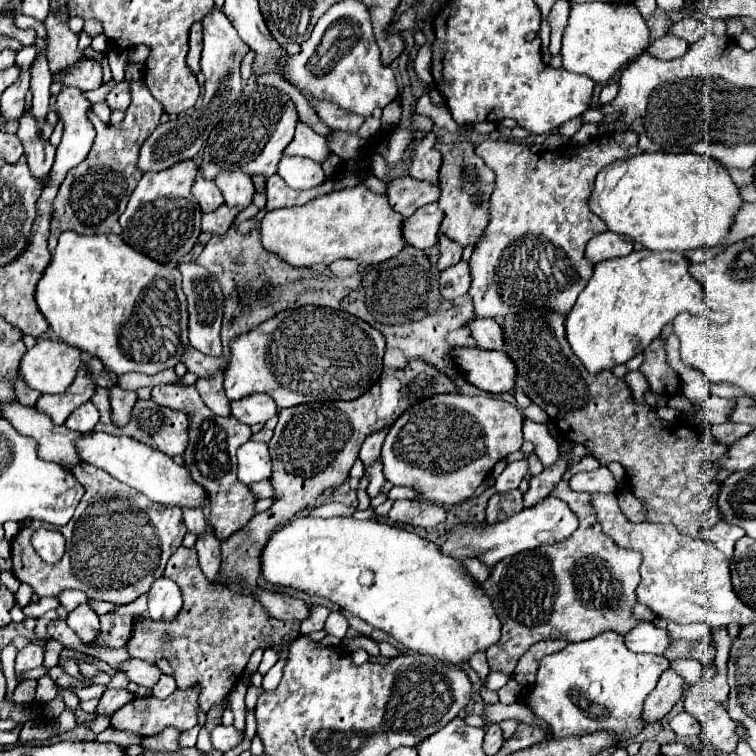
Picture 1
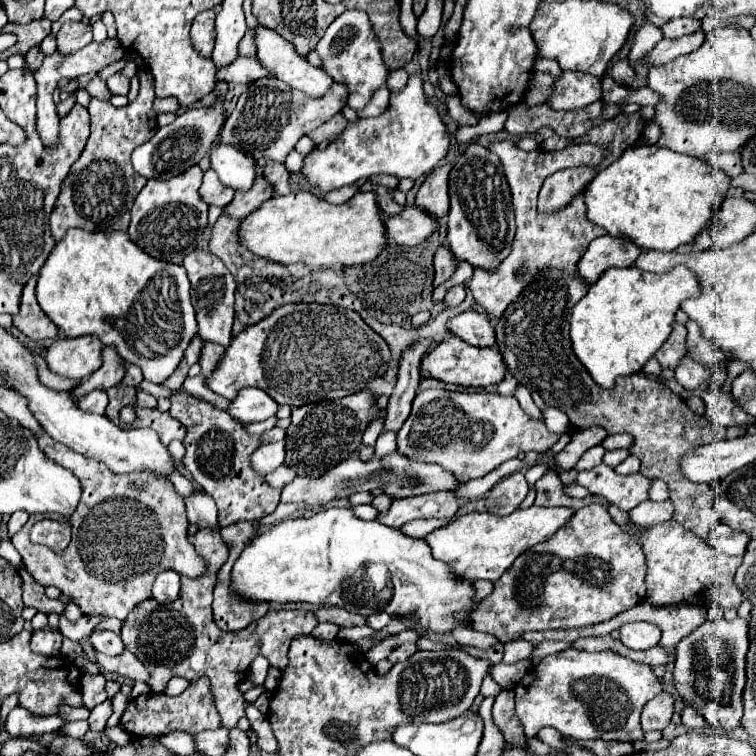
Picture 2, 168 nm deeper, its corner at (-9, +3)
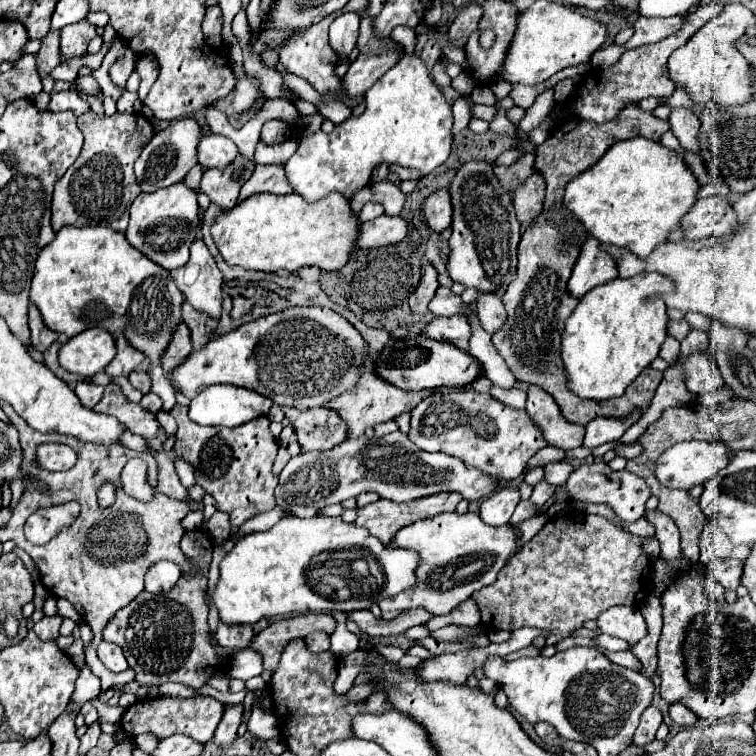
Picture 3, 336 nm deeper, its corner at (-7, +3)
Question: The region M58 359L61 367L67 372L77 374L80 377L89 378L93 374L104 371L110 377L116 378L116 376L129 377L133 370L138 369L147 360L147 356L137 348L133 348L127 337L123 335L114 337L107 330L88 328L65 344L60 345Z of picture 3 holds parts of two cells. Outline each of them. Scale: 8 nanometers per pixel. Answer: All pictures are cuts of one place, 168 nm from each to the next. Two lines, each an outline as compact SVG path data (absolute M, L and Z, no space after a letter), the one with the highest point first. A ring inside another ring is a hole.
M88 328L60 345L59 364L67 372L89 378L105 371L117 354L116 337L101 328Z
M123 335L116 337L116 347L117 354L104 371L110 377L129 377L129 374L131 374L133 370L138 369L138 367L147 360L146 354L142 354L137 348L133 348L129 340L127 340L127 337Z

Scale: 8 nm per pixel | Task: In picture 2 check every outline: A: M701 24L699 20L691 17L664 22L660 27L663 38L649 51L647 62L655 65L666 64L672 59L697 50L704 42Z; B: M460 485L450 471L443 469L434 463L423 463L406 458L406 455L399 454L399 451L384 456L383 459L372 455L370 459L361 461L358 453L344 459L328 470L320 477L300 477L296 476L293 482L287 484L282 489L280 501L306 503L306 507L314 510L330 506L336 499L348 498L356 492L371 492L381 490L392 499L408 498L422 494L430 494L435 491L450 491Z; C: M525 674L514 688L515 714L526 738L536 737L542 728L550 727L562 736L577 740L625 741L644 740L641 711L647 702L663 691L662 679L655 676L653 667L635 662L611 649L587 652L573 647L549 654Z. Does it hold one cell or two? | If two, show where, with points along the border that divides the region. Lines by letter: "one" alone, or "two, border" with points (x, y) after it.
A: two, border (700, 29), (678, 38), (663, 37)
B: one
C: one

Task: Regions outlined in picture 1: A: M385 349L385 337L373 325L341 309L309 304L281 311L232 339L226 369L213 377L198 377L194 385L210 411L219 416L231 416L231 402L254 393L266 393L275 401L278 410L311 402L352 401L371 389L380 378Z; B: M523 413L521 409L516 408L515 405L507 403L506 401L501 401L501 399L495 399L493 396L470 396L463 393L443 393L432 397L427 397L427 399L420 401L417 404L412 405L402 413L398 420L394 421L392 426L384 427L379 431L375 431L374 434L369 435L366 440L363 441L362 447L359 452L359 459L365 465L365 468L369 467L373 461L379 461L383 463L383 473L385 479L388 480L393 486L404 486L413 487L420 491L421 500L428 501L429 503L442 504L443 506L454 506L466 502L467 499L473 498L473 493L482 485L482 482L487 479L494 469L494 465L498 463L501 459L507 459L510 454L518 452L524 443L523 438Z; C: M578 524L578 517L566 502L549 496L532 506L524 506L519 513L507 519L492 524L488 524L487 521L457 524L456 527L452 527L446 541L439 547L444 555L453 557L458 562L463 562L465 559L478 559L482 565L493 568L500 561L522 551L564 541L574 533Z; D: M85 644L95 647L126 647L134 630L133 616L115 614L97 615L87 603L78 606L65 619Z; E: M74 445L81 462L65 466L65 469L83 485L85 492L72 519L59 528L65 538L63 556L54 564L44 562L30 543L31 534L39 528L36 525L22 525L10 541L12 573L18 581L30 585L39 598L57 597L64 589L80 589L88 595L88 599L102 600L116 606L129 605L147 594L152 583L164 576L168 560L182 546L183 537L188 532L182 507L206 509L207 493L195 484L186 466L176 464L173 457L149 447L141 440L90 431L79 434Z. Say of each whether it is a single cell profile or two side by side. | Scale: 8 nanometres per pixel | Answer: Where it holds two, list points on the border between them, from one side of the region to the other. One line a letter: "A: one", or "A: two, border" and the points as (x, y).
A: two, border (223, 372), (222, 392), (230, 402)
B: two, border (389, 427), (380, 447), (381, 459)
C: one
D: two, border (99, 616), (100, 632), (96, 640), (91, 644)
E: two, border (81, 462), (85, 461), (101, 468), (151, 500), (181, 508)

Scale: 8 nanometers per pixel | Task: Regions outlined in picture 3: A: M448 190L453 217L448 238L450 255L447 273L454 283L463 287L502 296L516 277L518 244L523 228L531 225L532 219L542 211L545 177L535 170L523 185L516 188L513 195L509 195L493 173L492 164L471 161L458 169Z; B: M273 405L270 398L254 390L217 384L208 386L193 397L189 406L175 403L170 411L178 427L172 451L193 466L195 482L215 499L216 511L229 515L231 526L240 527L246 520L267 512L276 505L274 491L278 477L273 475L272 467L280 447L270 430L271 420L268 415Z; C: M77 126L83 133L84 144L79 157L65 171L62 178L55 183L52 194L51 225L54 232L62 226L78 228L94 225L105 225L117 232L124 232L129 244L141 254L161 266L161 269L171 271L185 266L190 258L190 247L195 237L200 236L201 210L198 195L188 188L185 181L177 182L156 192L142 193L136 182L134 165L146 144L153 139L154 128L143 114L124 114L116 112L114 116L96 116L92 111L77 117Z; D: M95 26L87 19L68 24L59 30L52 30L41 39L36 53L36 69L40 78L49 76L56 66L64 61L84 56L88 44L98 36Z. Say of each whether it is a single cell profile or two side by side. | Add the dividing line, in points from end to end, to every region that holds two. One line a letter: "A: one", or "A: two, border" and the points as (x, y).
A: two, border (512, 195), (511, 200), (515, 217), (523, 227)
B: two, border (188, 406), (188, 417), (200, 425), (234, 427), (259, 416), (267, 416)
C: two, border (141, 192), (128, 208), (129, 215), (124, 233)
D: two, border (60, 31), (59, 51), (60, 58), (63, 61)

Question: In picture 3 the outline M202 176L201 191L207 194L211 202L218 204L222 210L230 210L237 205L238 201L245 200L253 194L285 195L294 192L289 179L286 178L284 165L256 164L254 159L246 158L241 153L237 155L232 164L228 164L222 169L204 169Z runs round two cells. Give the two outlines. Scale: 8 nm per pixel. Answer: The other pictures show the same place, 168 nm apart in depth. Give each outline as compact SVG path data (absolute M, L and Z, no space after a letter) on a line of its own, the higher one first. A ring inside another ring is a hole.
M240 153L232 164L222 169L204 169L200 181L201 191L222 210L230 210L237 205L241 187L244 186L245 181L249 181L255 168L254 159L246 158Z
M256 164L253 175L241 187L239 201L253 194L269 193L285 195L294 192L286 178L284 165Z

